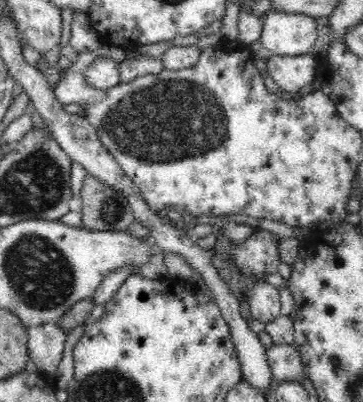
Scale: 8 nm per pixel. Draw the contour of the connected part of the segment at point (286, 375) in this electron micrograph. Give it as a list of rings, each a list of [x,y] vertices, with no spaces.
[[[275,345],[266,348],[267,360],[272,375],[278,381],[299,381],[308,379],[300,352],[294,345]]]

